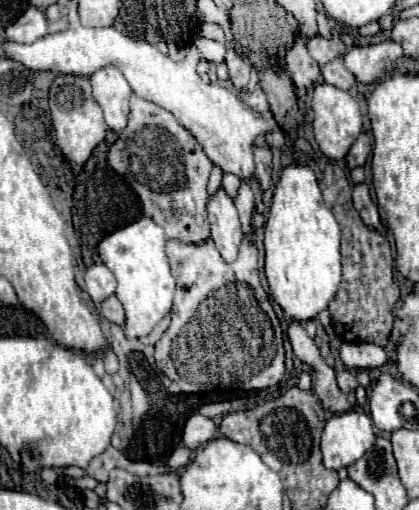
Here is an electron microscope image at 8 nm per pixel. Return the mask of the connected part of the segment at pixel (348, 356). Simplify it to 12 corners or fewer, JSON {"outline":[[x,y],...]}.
{"outline":[[341,344],[341,362],[379,368],[387,354],[377,344]]}

